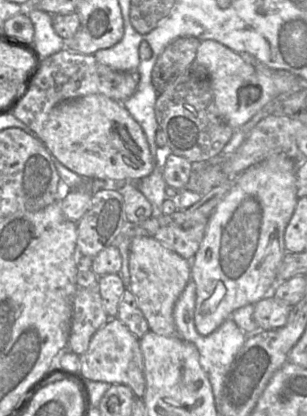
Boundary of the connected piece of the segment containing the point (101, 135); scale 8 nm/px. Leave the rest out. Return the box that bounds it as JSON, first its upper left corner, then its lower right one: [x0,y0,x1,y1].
[42,94,155,181]

